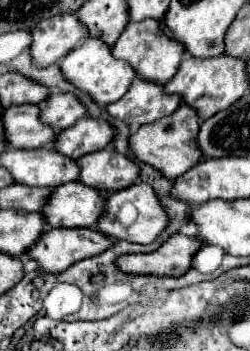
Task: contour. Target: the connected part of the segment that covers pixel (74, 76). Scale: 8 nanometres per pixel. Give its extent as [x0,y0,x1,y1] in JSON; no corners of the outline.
[59,38,137,104]

